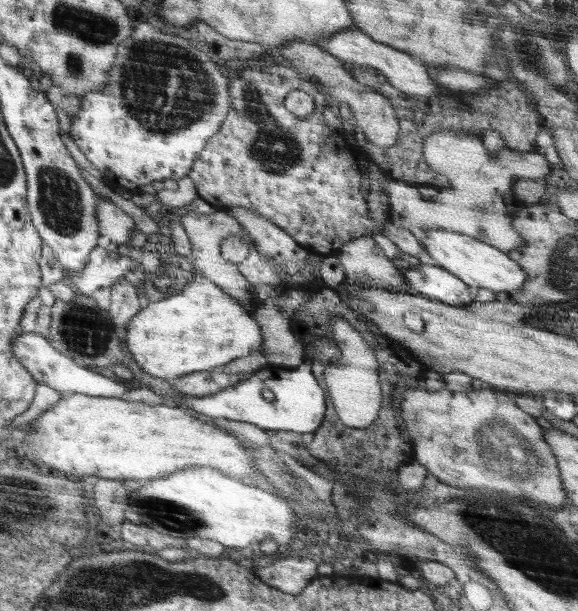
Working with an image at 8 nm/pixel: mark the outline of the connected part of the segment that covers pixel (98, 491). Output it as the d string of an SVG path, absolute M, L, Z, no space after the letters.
M100 478L94 484L94 505L102 520L109 525L124 523L124 512L129 507L132 486L138 483Z

